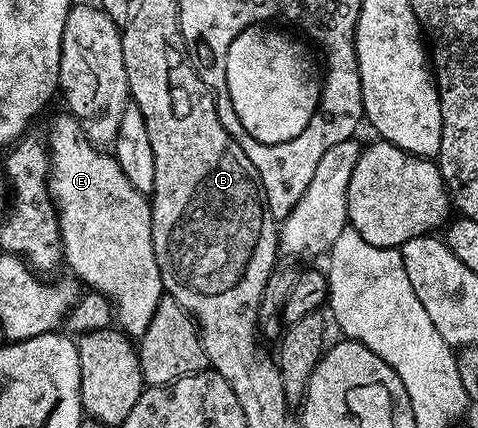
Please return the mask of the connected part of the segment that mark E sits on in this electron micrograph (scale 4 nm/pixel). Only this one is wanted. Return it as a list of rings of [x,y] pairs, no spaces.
[[[61,112],[52,122],[46,133],[50,169],[48,172],[48,191],[60,217],[60,242],[64,246],[63,261],[68,262],[71,277],[83,284],[89,291],[98,293],[112,303],[114,322],[129,338],[139,340],[144,335],[154,308],[166,291],[154,256],[152,239],[151,201],[130,180],[118,164],[118,160],[107,149],[95,146],[84,135],[78,120],[67,112]]]

